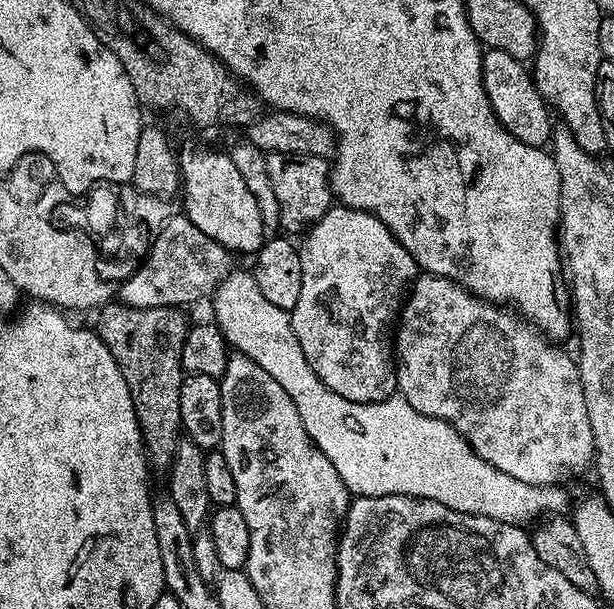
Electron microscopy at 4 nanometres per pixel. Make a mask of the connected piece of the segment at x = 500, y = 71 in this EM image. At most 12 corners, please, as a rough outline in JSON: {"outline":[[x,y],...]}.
{"outline":[[487,49],[485,95],[521,143],[552,140],[552,114],[524,62]]}

